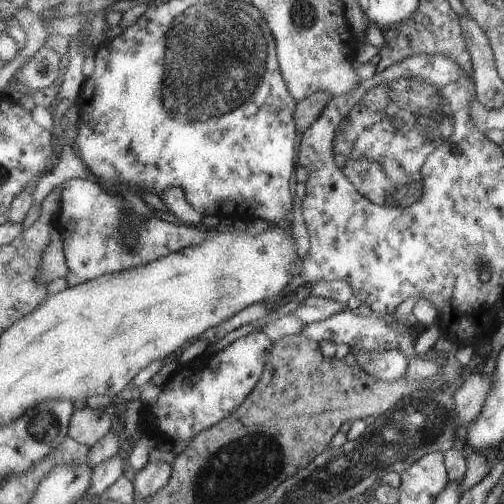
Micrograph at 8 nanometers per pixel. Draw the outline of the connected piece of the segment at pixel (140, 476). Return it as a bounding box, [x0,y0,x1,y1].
[133,462,173,501]

